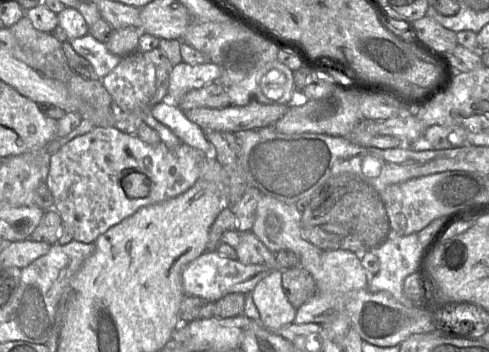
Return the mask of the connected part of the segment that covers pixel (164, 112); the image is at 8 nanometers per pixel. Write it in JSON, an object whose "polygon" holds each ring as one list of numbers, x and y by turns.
{"polygon":[[169,98,162,100,151,107,151,115,160,123,168,127,181,141,195,149,202,151,205,156,216,156,216,151,212,144,207,140,205,132,194,122,190,121,185,113]]}

